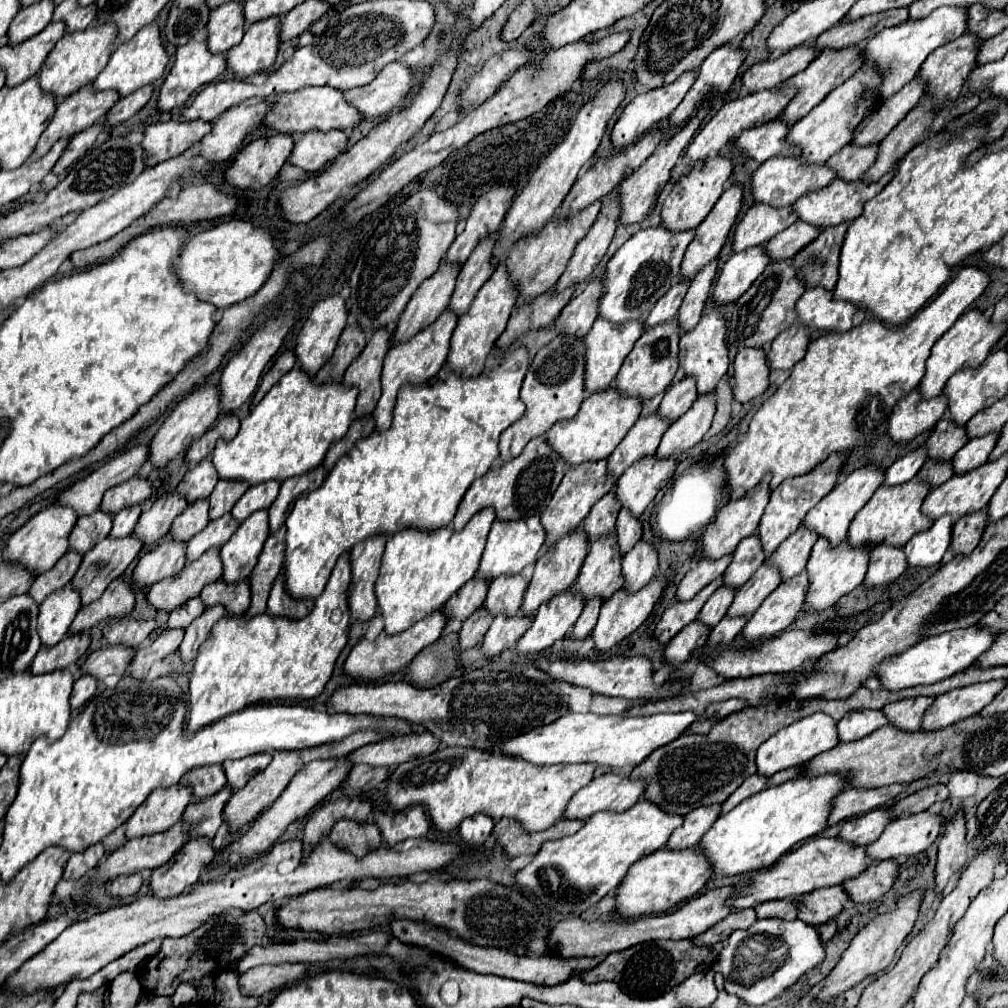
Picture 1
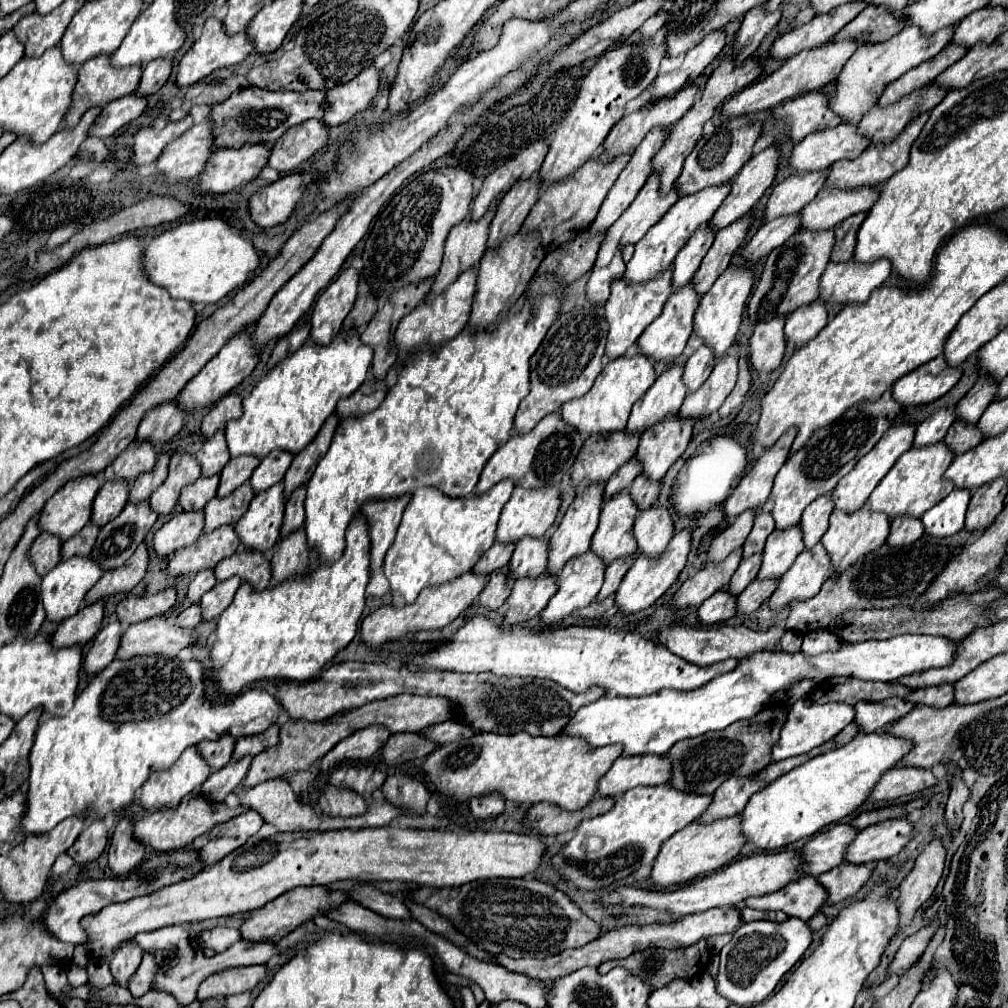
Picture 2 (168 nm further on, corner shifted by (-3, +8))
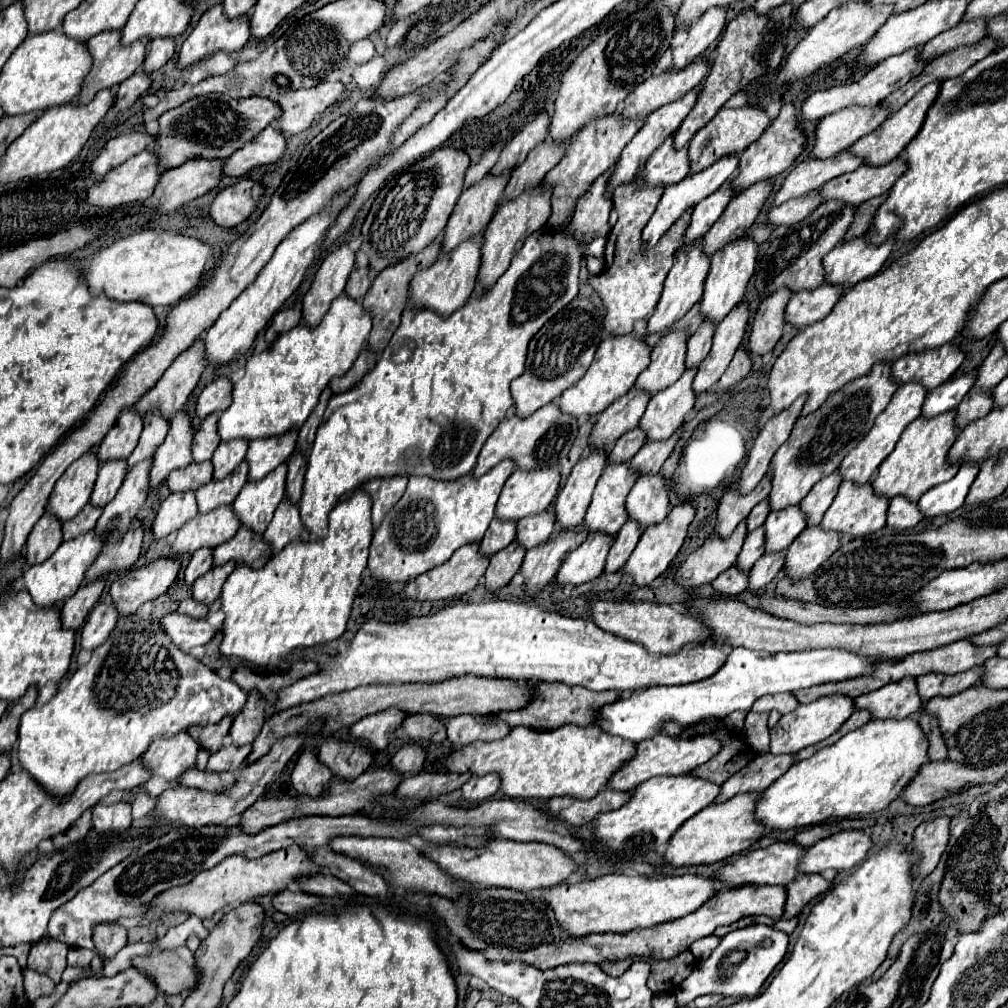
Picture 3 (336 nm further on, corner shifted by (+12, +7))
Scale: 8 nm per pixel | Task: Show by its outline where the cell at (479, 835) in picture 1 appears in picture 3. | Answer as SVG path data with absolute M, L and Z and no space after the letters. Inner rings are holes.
M488 773L486 777L470 777L466 785L462 785L464 801L468 803L482 803L488 797L492 797L500 787L500 775L498 773Z

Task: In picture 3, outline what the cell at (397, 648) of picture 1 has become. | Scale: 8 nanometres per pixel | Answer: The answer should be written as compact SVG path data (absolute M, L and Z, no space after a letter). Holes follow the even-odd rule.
M468 543L468 545L464 545L464 549L458 549L444 565L438 565L436 569L430 569L428 573L422 573L414 581L410 581L408 587L404 589L404 595L410 599L416 599L416 601L440 601L440 599L464 595L478 585L480 577L484 575L486 567L488 567L488 561L490 561L490 557L480 553L480 543Z

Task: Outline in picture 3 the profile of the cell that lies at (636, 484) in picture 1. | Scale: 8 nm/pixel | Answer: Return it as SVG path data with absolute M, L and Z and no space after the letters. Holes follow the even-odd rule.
M696 367L686 369L676 383L668 385L650 399L640 419L640 427L646 431L648 441L662 441L664 437L670 437L684 423L696 399L692 391L694 375Z

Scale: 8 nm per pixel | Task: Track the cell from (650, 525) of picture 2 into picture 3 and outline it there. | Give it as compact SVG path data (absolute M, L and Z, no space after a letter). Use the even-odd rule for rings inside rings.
M644 473L638 477L626 499L628 515L642 527L660 523L668 515L670 499L666 481L660 473Z

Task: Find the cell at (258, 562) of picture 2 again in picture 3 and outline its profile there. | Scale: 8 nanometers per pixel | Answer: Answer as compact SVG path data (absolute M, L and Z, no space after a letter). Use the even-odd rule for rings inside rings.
M242 525L230 541L214 549L214 565L224 565L226 561L234 559L238 565L250 565L256 569L262 567L270 555L272 547L264 541L264 537Z

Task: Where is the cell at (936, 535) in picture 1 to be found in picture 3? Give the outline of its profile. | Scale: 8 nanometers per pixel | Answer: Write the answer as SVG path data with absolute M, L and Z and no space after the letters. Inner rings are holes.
M972 461L964 463L956 473L956 477L952 477L946 483L934 485L920 497L918 501L920 511L926 517L936 517L936 515L948 515L960 509L964 505L964 499L976 475L978 475L978 463L972 463Z

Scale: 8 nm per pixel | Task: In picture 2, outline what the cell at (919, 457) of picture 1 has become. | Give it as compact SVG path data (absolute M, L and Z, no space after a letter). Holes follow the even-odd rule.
M947 408L947 410L939 410L935 414L931 414L925 422L921 422L917 426L917 434L915 434L915 440L913 440L913 446L915 448L927 448L931 444L937 444L943 440L947 428L953 424L955 420L955 414L953 414L953 408Z

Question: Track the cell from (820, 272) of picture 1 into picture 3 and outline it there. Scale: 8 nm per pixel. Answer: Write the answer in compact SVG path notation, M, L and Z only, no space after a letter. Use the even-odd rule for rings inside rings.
M884 193L882 197L872 197L870 201L864 201L862 205L856 207L856 217L854 217L852 225L850 225L850 231L846 233L846 239L854 239L854 237L858 237L858 235L862 235L862 233L866 233L870 229L872 219L876 215L876 209L884 203L886 197L888 197L888 193Z

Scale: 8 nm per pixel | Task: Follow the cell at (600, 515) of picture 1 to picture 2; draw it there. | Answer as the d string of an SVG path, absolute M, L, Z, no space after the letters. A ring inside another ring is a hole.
M631 458L623 468L619 468L619 472L607 480L605 484L605 494L603 494L603 500L611 500L615 494L623 492L625 488L629 488L633 484L633 480L639 476L639 464L635 464L635 458Z

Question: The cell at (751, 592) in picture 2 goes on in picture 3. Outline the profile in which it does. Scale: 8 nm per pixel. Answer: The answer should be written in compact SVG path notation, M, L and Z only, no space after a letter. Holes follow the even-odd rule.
M786 551L784 553L764 553L752 567L750 571L750 587L760 591L764 585L768 585L776 573L784 567L786 561Z

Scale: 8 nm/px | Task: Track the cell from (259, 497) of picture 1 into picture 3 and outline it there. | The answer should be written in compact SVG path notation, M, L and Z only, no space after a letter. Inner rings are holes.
M298 429L292 433L284 433L284 437L268 437L264 441L250 441L250 449L246 453L246 461L250 465L248 479L262 479L270 471L274 471L280 463L284 463L296 449Z

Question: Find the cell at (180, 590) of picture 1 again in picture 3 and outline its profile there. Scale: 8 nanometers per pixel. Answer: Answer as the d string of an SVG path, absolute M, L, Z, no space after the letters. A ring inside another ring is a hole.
M220 505L210 513L198 513L178 531L172 543L172 553L184 555L194 553L202 547L218 547L220 543L230 541L240 525L242 523L232 505Z

